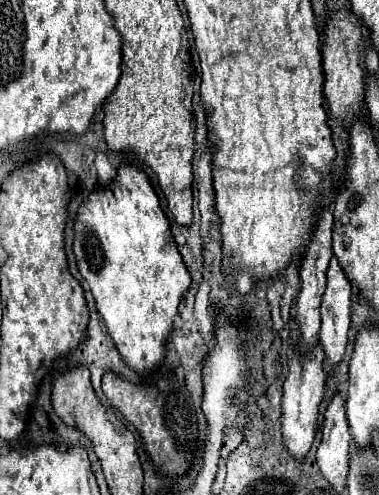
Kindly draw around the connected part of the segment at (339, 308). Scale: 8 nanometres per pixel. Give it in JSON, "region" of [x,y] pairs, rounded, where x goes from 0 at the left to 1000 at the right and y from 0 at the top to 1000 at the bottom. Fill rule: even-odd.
{"region":[[[887,519],[871,523],[860,560],[865,560],[865,572],[860,572],[860,588],[850,596],[850,616],[844,616],[844,636],[850,636],[844,693],[855,697],[855,709],[860,709],[855,749],[865,758],[913,709],[923,620],[929,620],[929,592],[923,592],[929,580]]]}

